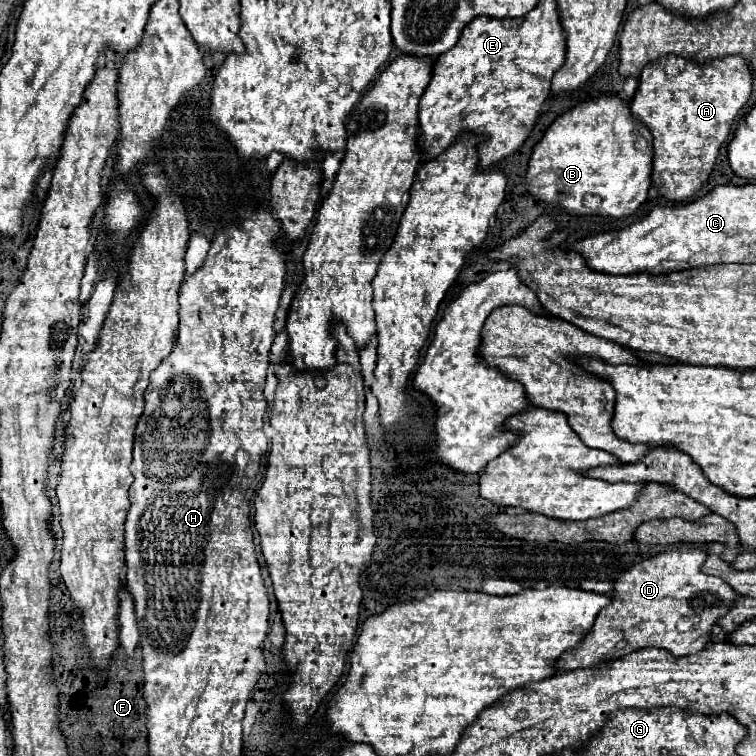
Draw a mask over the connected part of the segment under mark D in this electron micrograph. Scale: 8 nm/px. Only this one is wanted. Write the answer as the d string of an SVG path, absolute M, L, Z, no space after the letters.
M673 547L629 567L613 581L613 601L599 611L591 631L577 647L563 653L555 667L559 671L591 667L643 647L667 649L675 657L699 653L711 639L715 619L723 617L737 599L719 577L701 573L705 559L707 553L701 549Z

